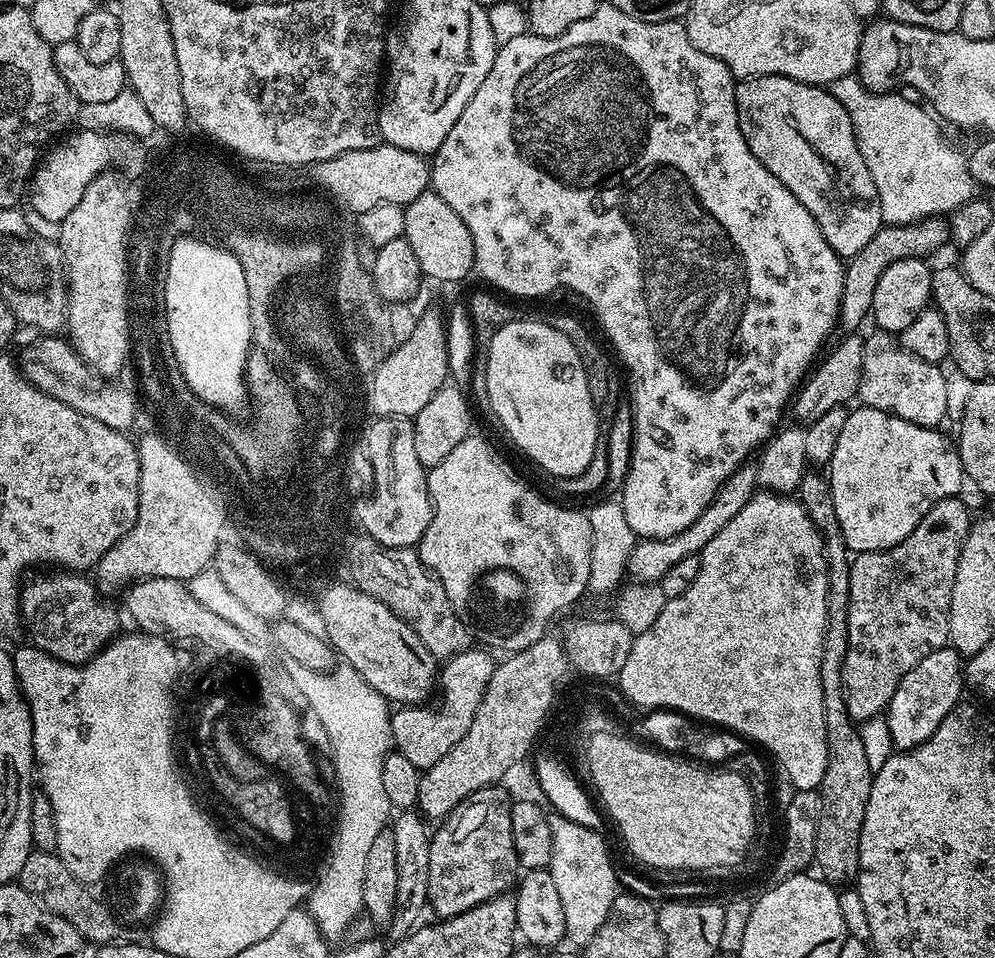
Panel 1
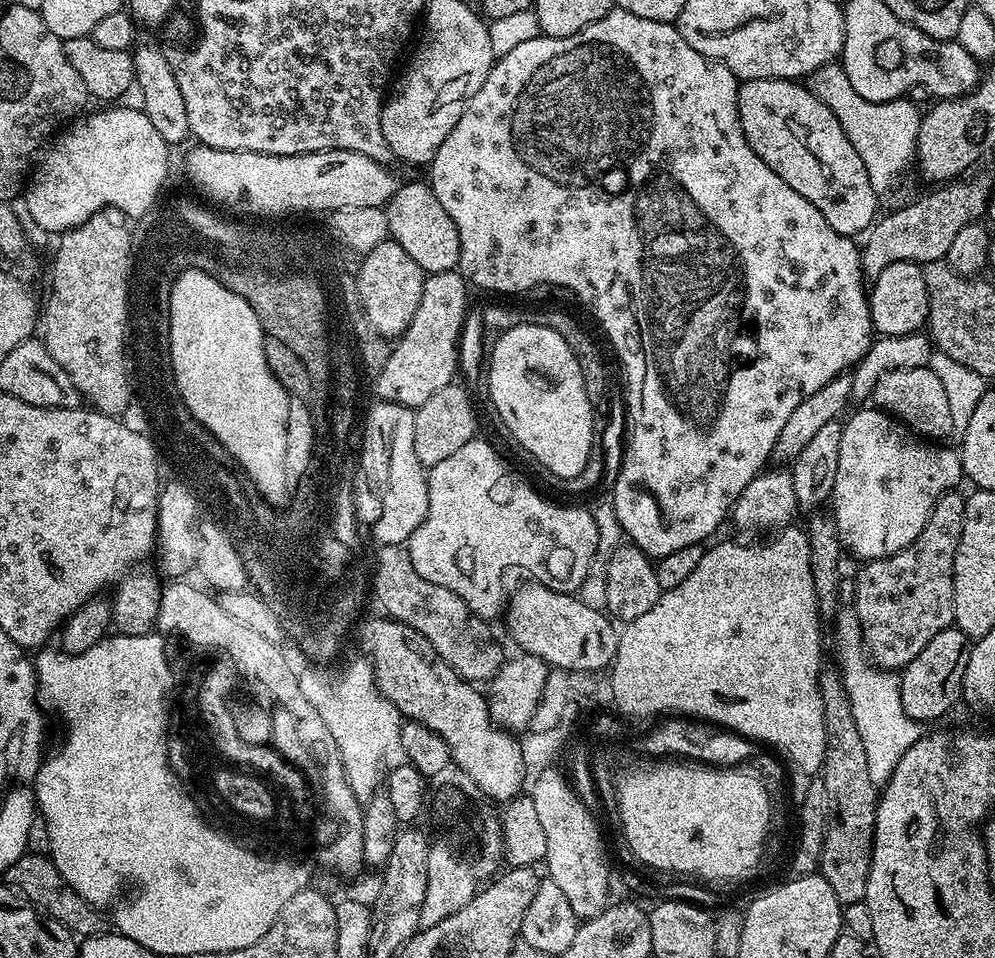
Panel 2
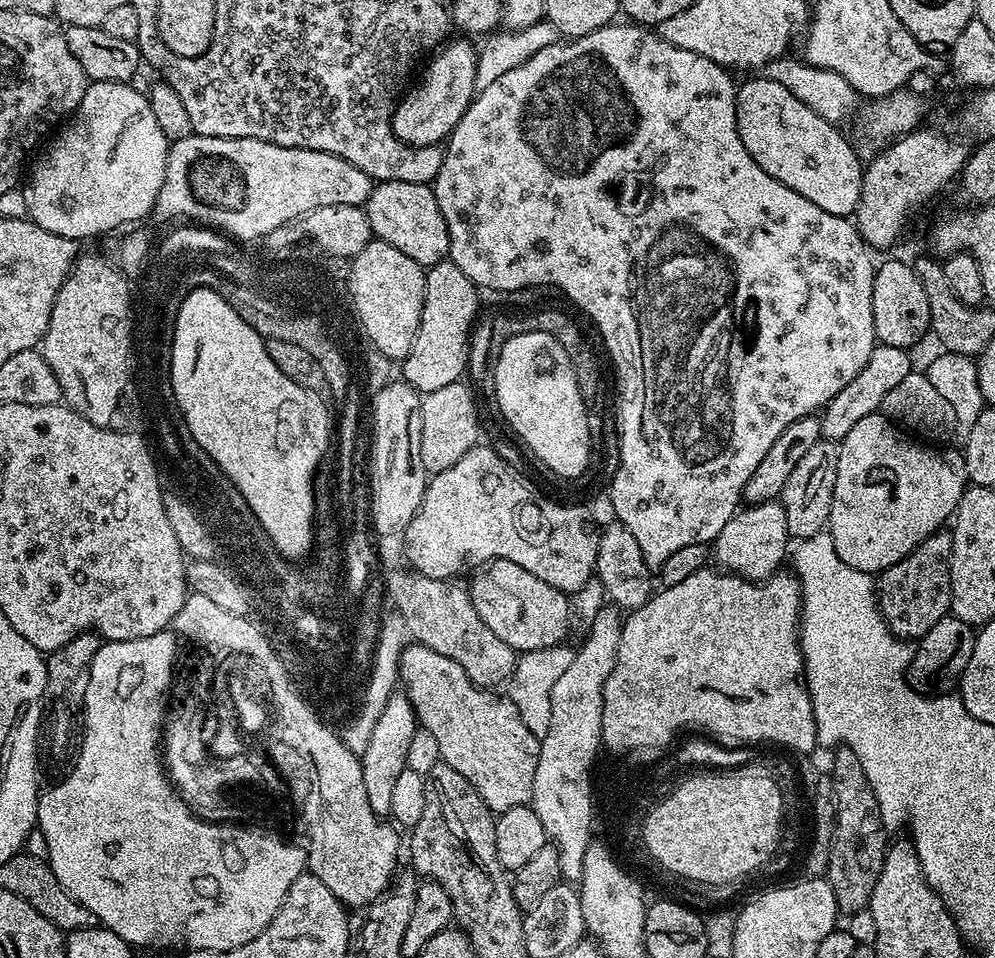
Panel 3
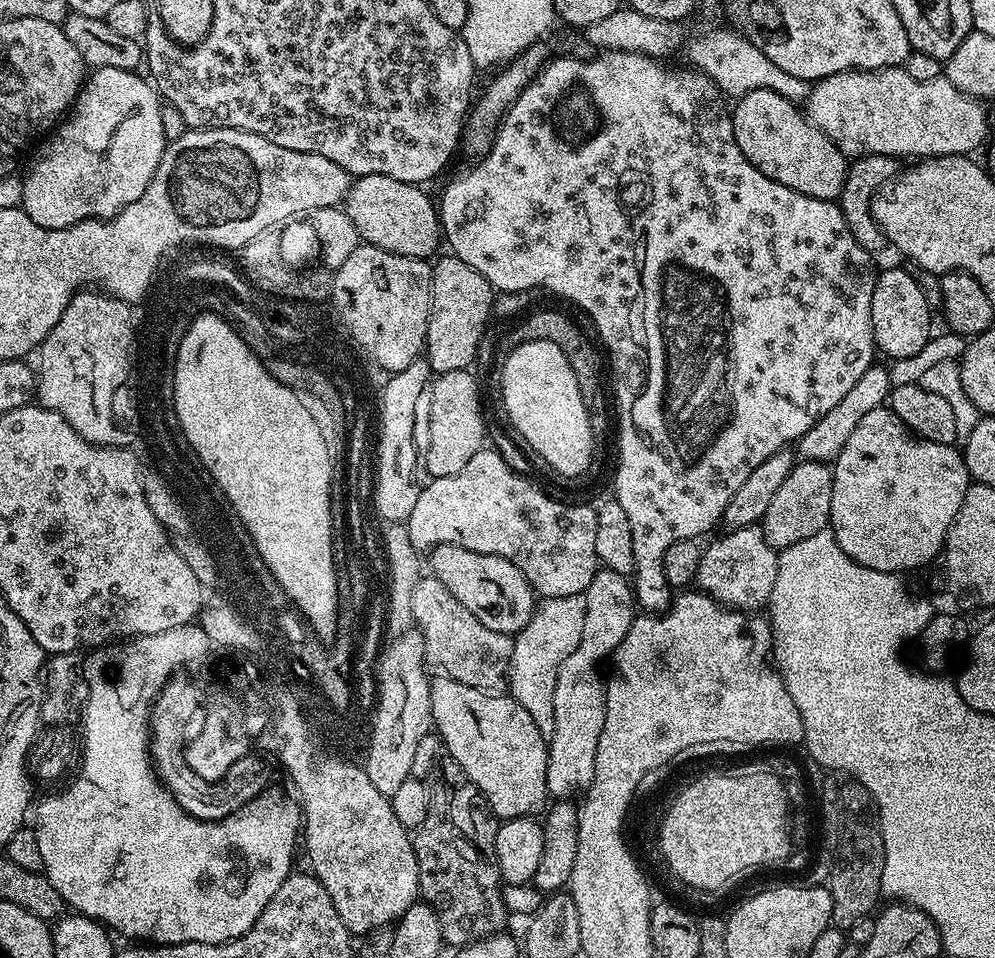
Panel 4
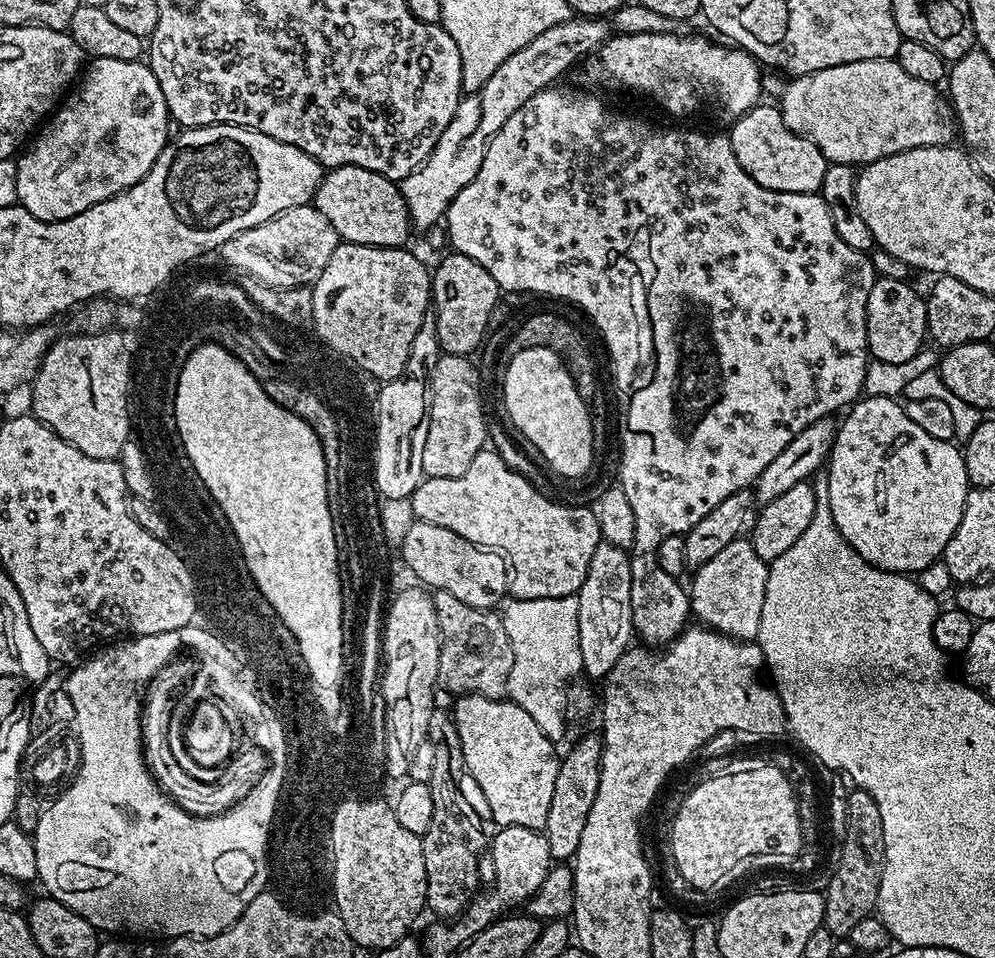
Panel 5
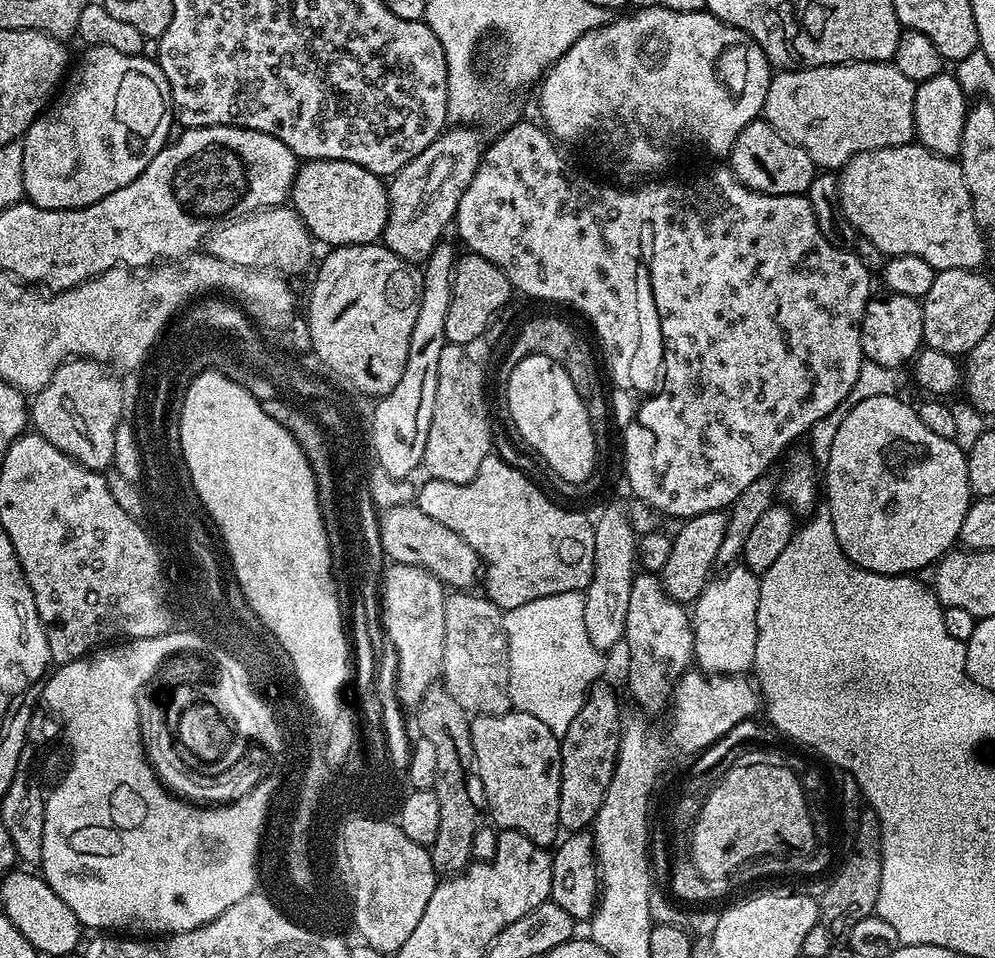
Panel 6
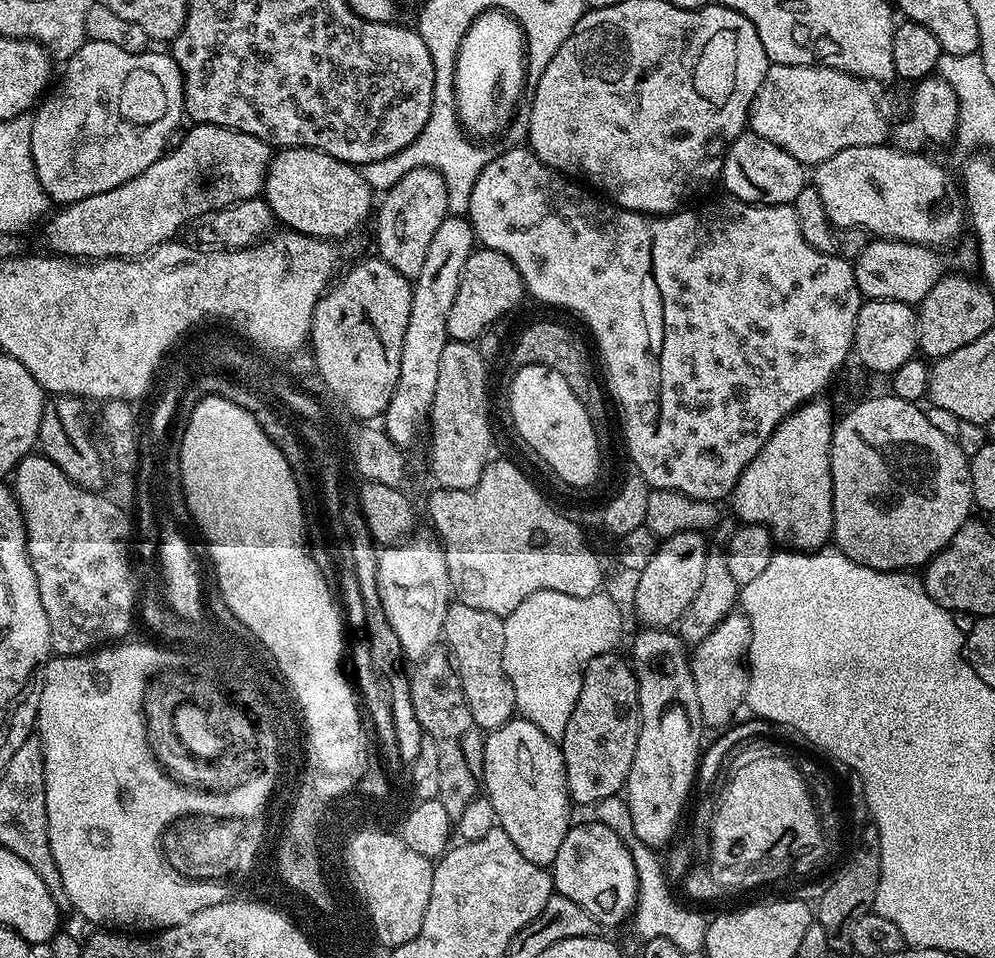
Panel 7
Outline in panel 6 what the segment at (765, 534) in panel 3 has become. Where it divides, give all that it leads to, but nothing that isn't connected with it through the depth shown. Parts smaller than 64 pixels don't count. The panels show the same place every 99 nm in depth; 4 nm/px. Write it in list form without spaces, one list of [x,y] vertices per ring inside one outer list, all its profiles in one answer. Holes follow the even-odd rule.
[[[737,562],[731,566],[725,567],[724,572],[713,575],[709,579],[708,584],[702,590],[702,594],[694,601],[694,607],[691,609],[690,615],[692,618],[692,633],[694,634],[694,664],[699,671],[709,674],[736,674],[740,668],[751,669],[756,663],[756,639],[758,638],[758,598],[760,597],[760,576],[755,572],[751,572],[749,568],[745,568],[743,563]]]

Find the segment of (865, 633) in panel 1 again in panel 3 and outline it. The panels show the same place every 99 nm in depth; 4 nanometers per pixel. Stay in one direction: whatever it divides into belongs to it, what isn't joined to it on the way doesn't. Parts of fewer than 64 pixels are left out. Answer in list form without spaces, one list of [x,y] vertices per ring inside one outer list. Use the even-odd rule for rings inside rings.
[[[941,530],[930,534],[902,562],[894,562],[878,576],[880,613],[895,636],[909,642],[921,636],[952,610],[950,590],[950,558],[952,557],[951,531]]]

